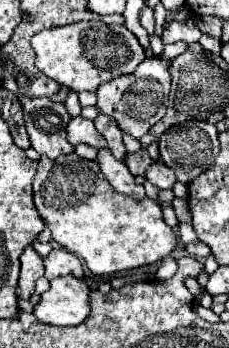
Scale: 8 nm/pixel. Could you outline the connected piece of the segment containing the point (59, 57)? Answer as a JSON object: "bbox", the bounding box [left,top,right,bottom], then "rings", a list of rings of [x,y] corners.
{"bbox":[31,21,145,93],"rings":[[[77,21],[63,27],[41,29],[31,45],[37,53],[37,69],[75,93],[95,91],[105,81],[133,73],[145,59],[143,47],[125,25],[105,25],[101,21]]]}

